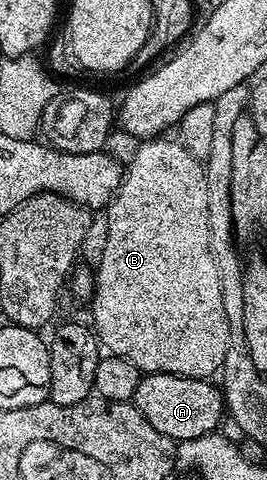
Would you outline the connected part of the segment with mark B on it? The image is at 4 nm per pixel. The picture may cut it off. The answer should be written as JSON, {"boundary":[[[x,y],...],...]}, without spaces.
{"boundary":[[[156,137],[138,144],[135,156],[125,167],[123,184],[119,192],[112,197],[107,214],[107,236],[103,239],[103,256],[99,259],[99,268],[93,271],[94,290],[91,303],[91,315],[95,318],[93,330],[102,346],[110,354],[125,357],[125,361],[133,361],[141,373],[165,373],[179,375],[190,379],[211,379],[223,370],[223,362],[233,345],[231,331],[233,324],[225,317],[225,301],[221,289],[221,277],[217,275],[217,261],[213,257],[209,245],[209,189],[205,185],[205,167],[200,160],[194,159],[182,143],[174,138]]]}

